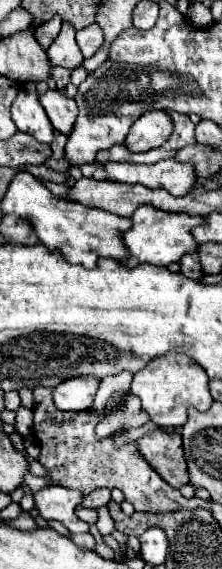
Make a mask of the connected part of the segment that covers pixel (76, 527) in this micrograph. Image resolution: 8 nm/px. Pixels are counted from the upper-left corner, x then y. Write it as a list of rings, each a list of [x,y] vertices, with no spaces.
[[[46,487],[36,493],[36,509],[46,521],[60,521],[70,533],[86,533],[88,523],[76,517],[74,507],[80,505],[84,495],[66,487]]]

